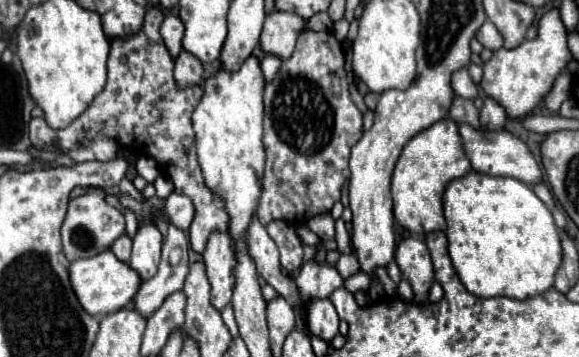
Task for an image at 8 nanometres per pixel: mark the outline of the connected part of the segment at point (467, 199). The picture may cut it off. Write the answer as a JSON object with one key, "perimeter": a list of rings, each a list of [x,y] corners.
{"perimeter":[[[470,171],[468,175],[454,179],[444,191],[444,215],[446,215],[446,237],[452,265],[464,283],[464,287],[476,297],[514,297],[528,299],[544,293],[554,285],[554,273],[562,263],[560,237],[554,225],[552,213],[536,197],[536,193],[522,181],[512,177],[492,177]]]}

